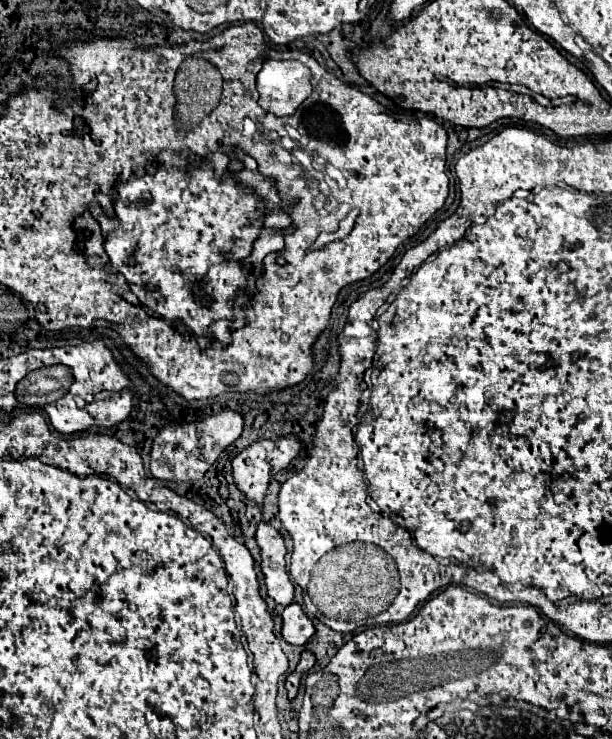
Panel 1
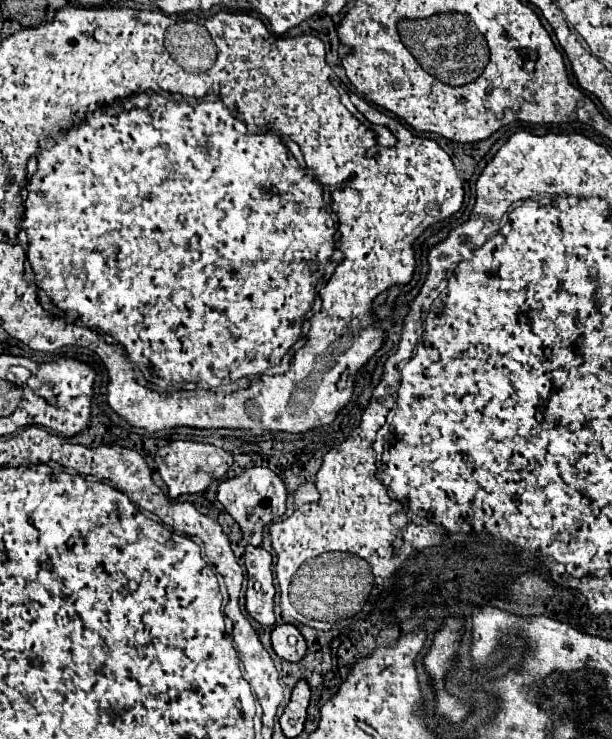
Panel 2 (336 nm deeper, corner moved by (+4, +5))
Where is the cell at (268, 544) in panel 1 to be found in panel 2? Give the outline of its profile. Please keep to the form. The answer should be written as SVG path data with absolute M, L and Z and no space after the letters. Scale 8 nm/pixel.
M247 547L245 551L245 567L247 567L247 591L245 591L245 609L247 613L261 625L275 625L273 613L273 573L271 573L271 553L263 547Z

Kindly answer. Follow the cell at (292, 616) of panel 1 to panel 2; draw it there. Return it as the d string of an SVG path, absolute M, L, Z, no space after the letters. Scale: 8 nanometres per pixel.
M295 625L275 627L273 635L271 635L271 647L277 653L277 657L281 657L283 661L289 661L289 663L301 661L307 651L305 639Z

